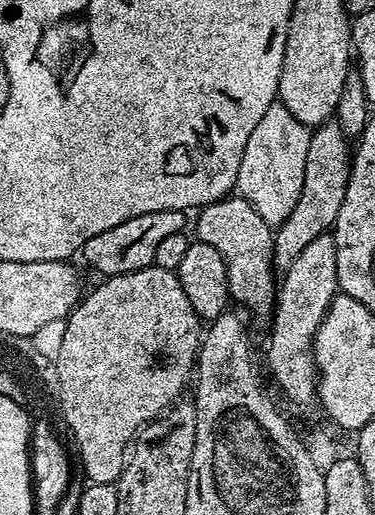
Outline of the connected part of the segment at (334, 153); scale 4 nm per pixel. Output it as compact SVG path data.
M330 119L324 125L318 125L309 134L307 147L307 167L303 167L303 191L299 191L299 203L295 203L294 210L282 225L276 226L273 234L273 263L278 270L284 271L299 259L303 247L311 243L311 239L319 239L319 235L332 230L335 219L339 215L339 207L343 207L343 195L347 195L349 182L349 167L351 164L351 145L336 120Z

